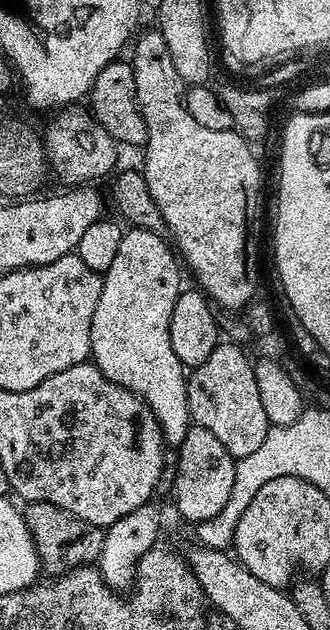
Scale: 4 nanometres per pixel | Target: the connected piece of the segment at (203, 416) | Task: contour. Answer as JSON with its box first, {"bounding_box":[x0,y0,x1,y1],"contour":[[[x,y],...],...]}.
{"bounding_box":[187,342,269,458],"contour":[[[220,342],[213,354],[209,354],[205,362],[201,362],[201,366],[190,369],[187,377],[187,405],[192,421],[205,426],[205,430],[210,430],[221,441],[221,446],[225,446],[225,450],[229,450],[229,454],[236,458],[253,454],[253,450],[257,450],[257,446],[265,442],[269,427],[254,378],[255,365],[252,357],[247,357],[239,348],[242,347],[235,342]]]}

